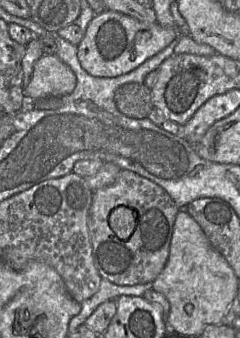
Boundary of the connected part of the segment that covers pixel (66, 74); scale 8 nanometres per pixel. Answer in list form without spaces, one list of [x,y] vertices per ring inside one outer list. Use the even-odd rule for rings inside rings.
[[[43,55],[35,64],[29,83],[24,87],[28,100],[70,94],[77,79],[72,69],[56,55]]]

